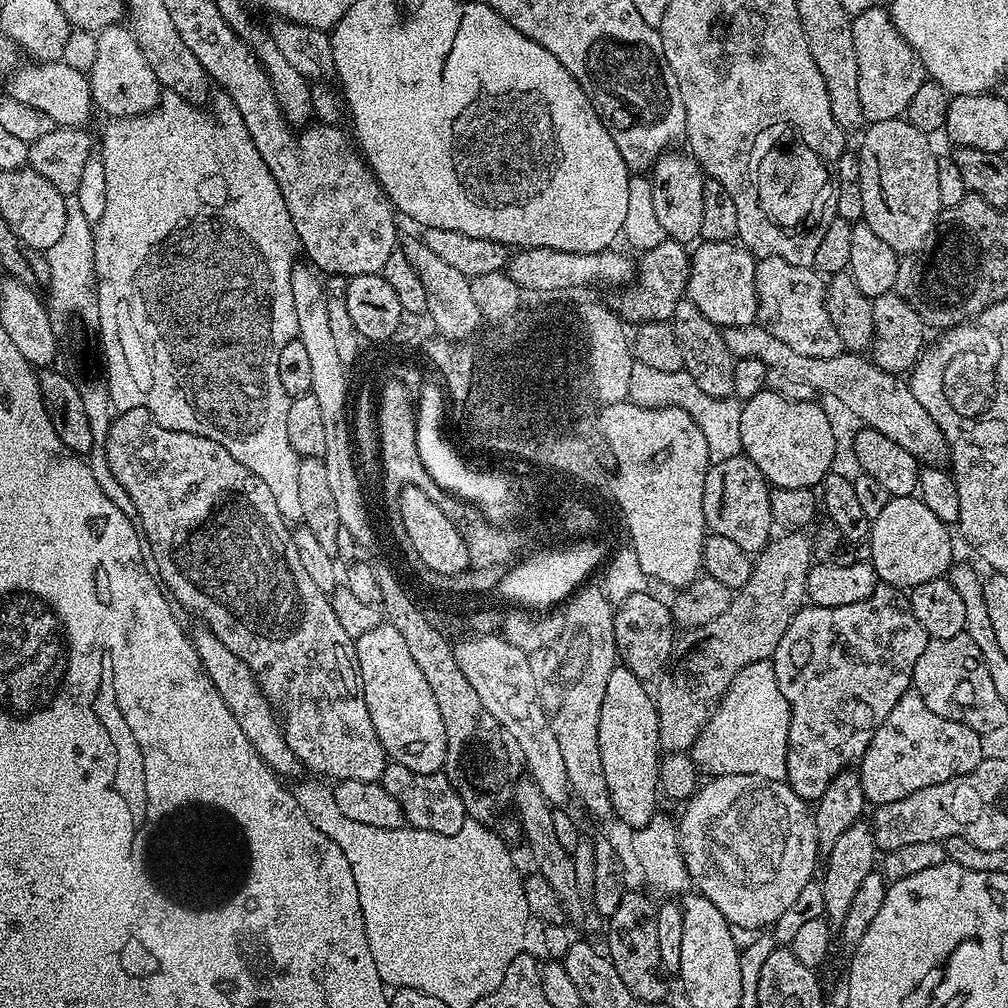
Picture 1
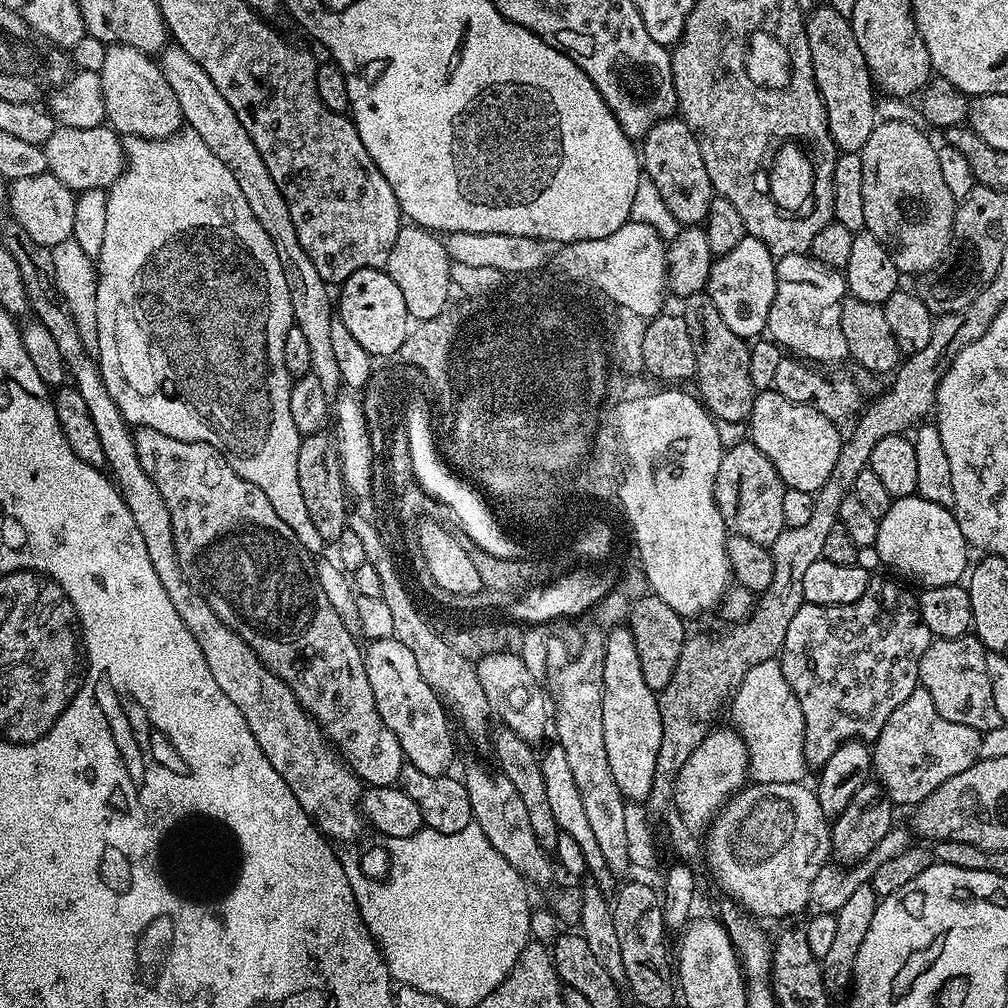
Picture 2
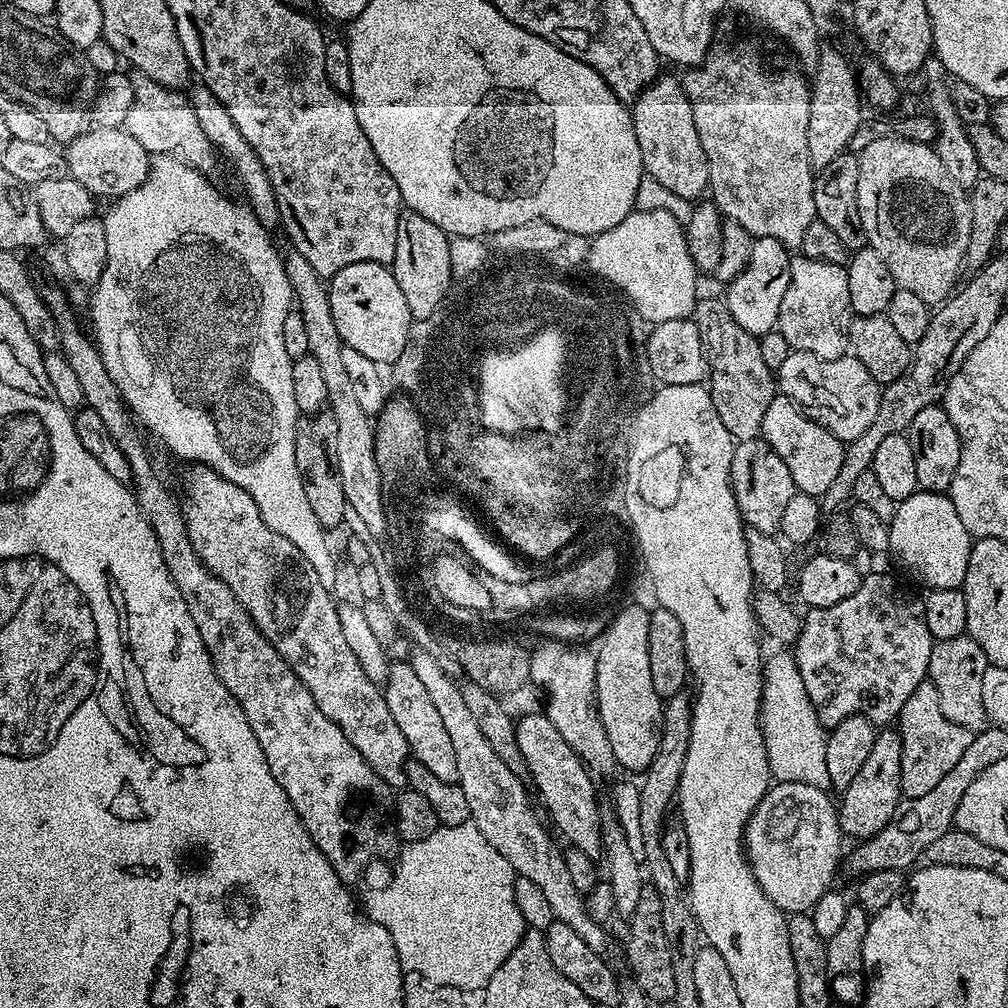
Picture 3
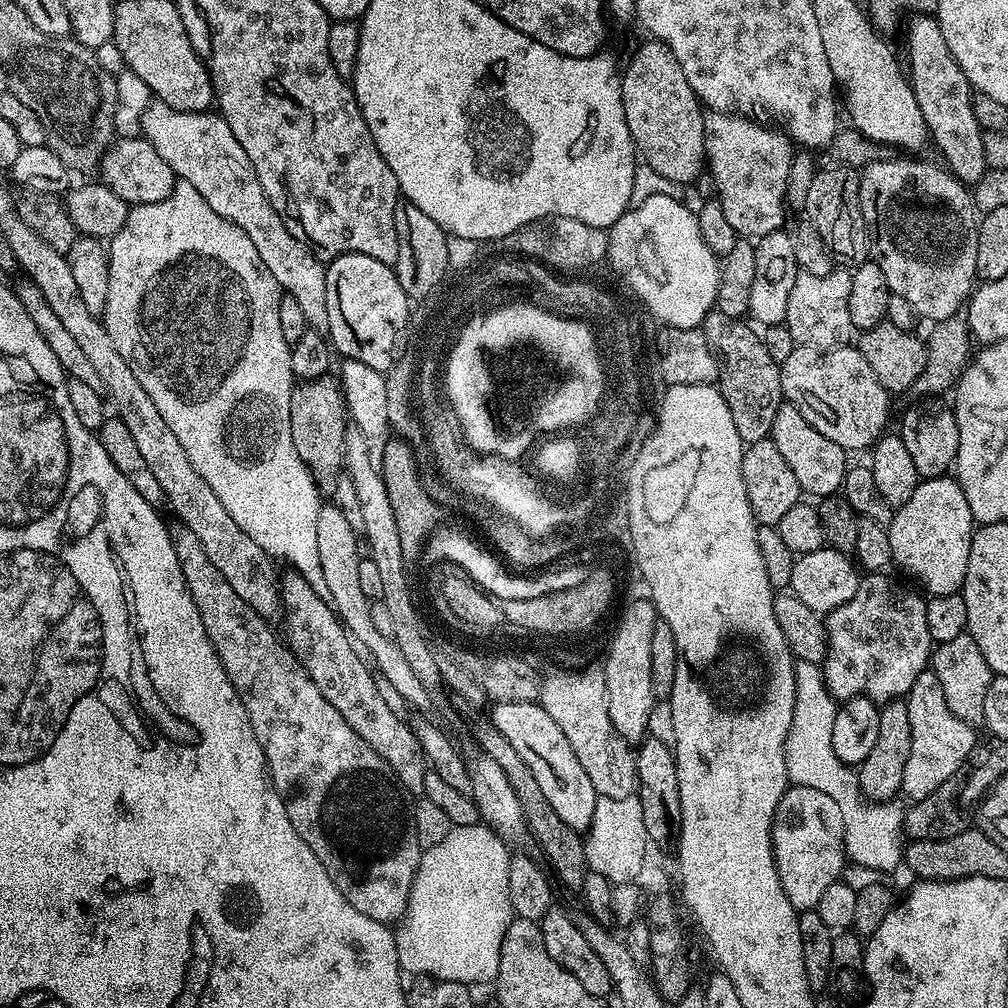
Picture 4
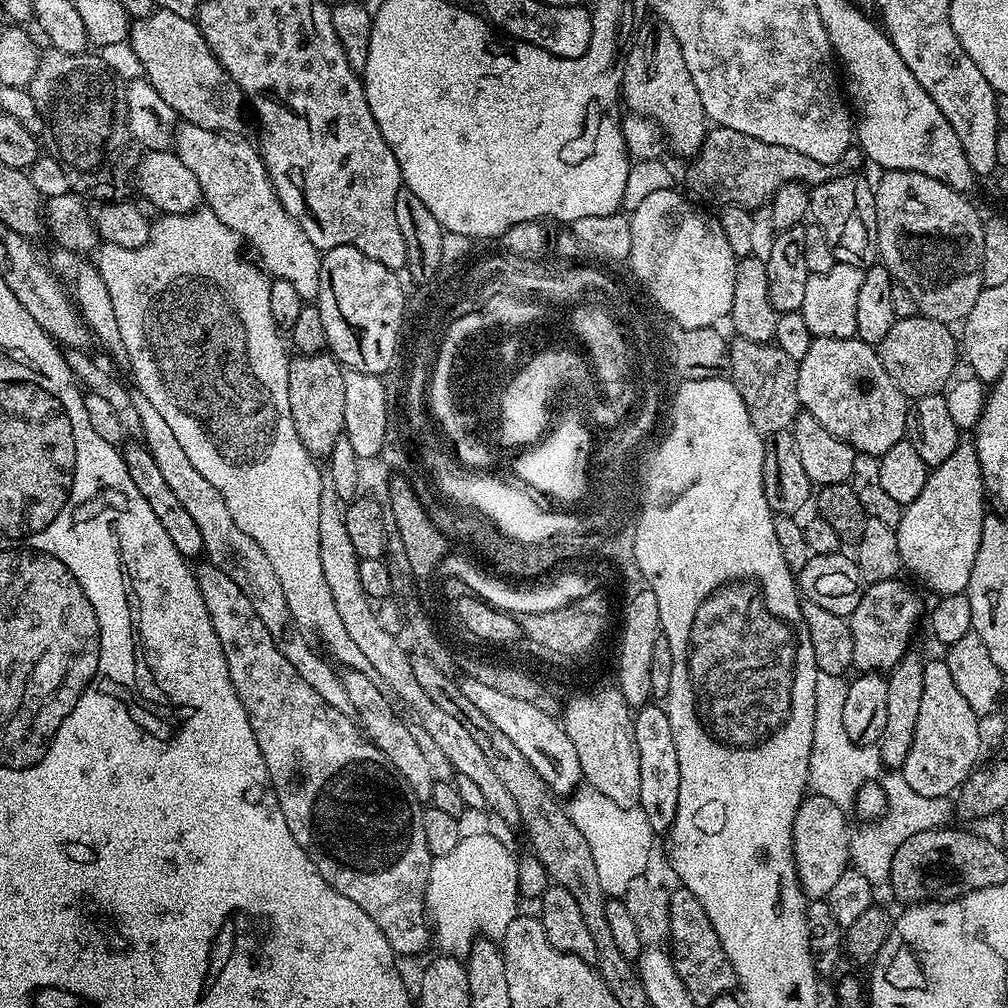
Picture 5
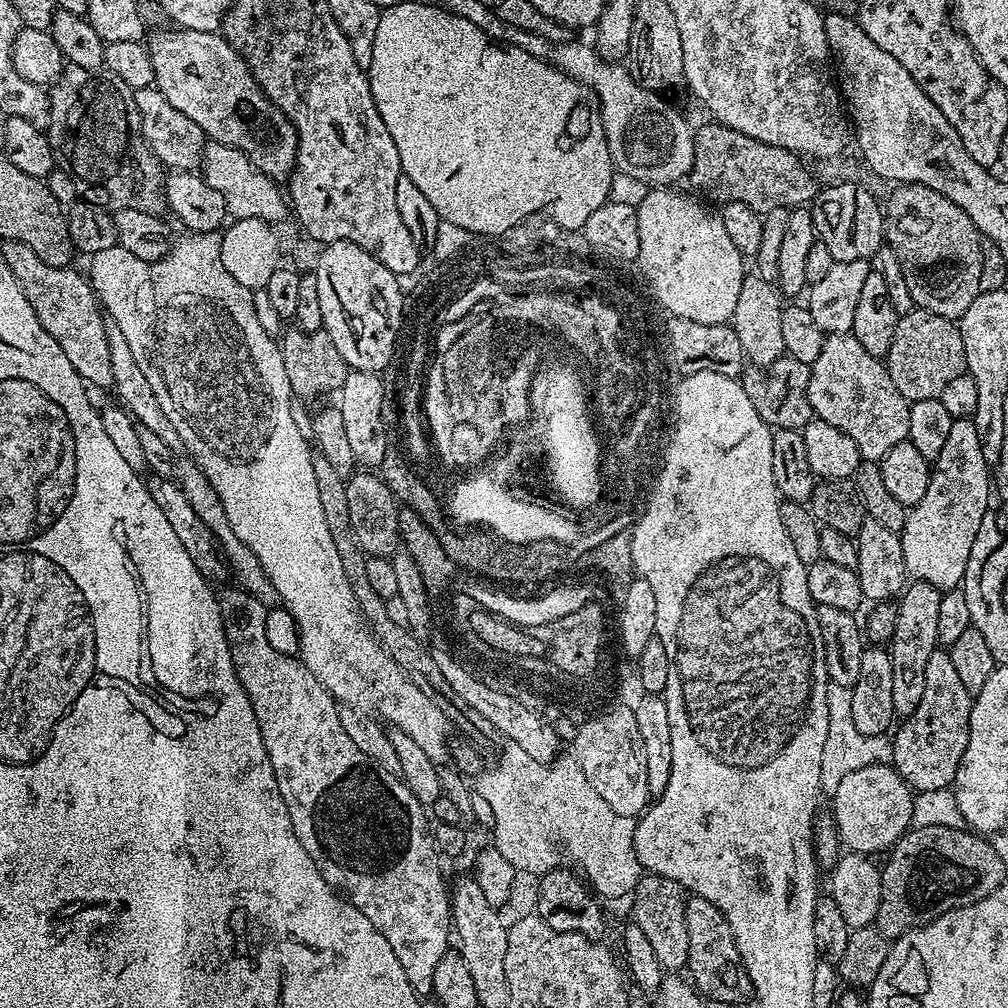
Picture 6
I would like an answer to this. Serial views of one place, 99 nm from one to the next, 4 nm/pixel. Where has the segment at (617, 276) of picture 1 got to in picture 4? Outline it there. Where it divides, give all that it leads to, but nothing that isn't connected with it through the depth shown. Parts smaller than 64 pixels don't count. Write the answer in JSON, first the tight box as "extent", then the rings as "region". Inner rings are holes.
{"extent":[612,194,722,328],"region":[[[656,194],[654,198],[646,198],[646,202],[642,202],[642,206],[629,207],[628,211],[622,214],[622,218],[618,218],[618,222],[612,224],[615,229],[615,236],[612,239],[612,258],[616,262],[616,267],[624,272],[628,280],[632,281],[632,284],[635,284],[635,288],[639,288],[641,296],[644,296],[644,300],[647,301],[645,308],[652,315],[652,319],[668,322],[670,328],[700,328],[705,318],[716,308],[716,296],[720,290],[722,260],[714,250],[710,250],[710,246],[706,246],[706,242],[702,238],[699,215],[693,209],[691,212],[684,203],[683,199],[675,200],[666,194]]]}

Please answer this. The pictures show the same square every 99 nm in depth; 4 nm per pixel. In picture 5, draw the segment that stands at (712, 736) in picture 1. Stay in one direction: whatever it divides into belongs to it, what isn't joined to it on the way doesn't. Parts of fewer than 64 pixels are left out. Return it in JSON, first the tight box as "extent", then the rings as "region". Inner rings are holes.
{"extent":[808,671,954,886],"region":[[[817,671],[814,682],[814,742],[810,750],[810,770],[808,771],[808,787],[815,795],[830,798],[839,808],[851,809],[856,803],[858,790],[864,784],[879,781],[880,772],[885,771],[880,757],[879,747],[870,744],[855,744],[846,735],[846,728],[842,726],[842,710],[846,706],[846,690],[849,681],[844,676],[831,676]],[[888,770],[883,774],[882,787],[888,799],[883,815],[871,822],[861,823],[861,828],[857,832],[855,829],[848,841],[851,867],[858,869],[862,878],[874,886],[889,883],[894,854],[898,854],[898,846],[902,846],[906,838],[914,838],[914,834],[922,834],[922,830],[951,825],[954,820],[954,804],[949,797],[926,798],[926,794],[918,794],[918,790],[913,790],[899,771]]]}

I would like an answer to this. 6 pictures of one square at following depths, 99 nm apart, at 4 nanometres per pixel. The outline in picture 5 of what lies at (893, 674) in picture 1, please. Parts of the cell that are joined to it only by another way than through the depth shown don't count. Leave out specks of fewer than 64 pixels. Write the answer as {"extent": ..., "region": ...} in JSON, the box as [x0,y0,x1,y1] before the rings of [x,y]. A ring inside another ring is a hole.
{"extent":[847,578,920,673],"region":[[[897,578],[867,585],[858,606],[851,616],[847,617],[850,634],[854,640],[853,669],[860,672],[883,673],[885,670],[895,668],[896,663],[910,651],[911,644],[908,643],[911,642],[912,635],[916,632],[916,619],[920,616],[920,596],[910,585],[903,584],[902,581],[903,579]]]}

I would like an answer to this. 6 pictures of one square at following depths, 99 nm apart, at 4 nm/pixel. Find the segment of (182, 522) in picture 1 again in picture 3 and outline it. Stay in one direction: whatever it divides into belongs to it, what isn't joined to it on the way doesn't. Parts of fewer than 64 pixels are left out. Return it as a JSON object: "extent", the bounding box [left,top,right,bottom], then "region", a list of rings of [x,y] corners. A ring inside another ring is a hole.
{"extent":[182,463,408,789],"region":[[[193,463],[188,467],[184,472],[182,507],[194,554],[230,586],[254,626],[282,654],[306,690],[314,694],[318,710],[354,742],[354,750],[370,762],[374,774],[386,781],[389,788],[403,789],[408,783],[408,743],[390,715],[381,685],[366,678],[345,641],[337,601],[332,601],[323,578],[316,573],[317,565],[307,560],[290,538],[282,538],[282,534],[266,526],[254,498],[242,486],[234,486],[205,464]]]}

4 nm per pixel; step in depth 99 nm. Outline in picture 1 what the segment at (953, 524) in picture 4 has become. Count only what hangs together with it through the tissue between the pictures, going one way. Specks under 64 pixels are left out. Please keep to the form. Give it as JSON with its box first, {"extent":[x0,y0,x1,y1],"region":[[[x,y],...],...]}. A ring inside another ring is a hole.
{"extent":[870,496,952,590],"region":[[[894,496],[888,499],[882,514],[872,521],[870,543],[873,548],[871,566],[876,571],[879,583],[892,588],[911,590],[922,586],[922,582],[939,580],[951,569],[952,532],[916,496]]]}

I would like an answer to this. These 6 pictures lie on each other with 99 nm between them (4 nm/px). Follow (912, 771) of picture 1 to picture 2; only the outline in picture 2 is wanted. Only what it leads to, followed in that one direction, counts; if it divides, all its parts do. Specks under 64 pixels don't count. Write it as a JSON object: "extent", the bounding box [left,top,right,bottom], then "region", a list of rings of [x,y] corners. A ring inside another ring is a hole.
{"extent":[871,686,981,805],"region":[[[918,686],[912,691],[910,698],[906,698],[906,702],[902,702],[902,706],[898,706],[898,710],[890,714],[890,718],[886,718],[886,726],[882,726],[878,738],[871,745],[875,779],[893,805],[921,804],[930,794],[934,794],[934,790],[938,790],[938,786],[942,786],[942,782],[954,778],[954,774],[962,774],[962,770],[970,770],[970,766],[980,759],[981,735],[981,732],[970,726],[946,722],[946,718],[938,714],[938,706],[934,706],[930,690]]]}

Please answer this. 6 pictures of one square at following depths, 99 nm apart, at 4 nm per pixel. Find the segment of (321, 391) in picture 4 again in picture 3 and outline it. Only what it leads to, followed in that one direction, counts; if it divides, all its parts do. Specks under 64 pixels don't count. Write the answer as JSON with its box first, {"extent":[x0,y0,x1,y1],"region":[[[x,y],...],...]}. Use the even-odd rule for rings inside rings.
{"extent":[294,410,348,530],"region":[[[321,410],[297,419],[294,458],[298,462],[314,518],[318,518],[325,530],[339,529],[343,525],[343,511],[348,508],[348,503],[342,494],[342,478],[338,474],[338,422],[334,422],[332,411]]]}

